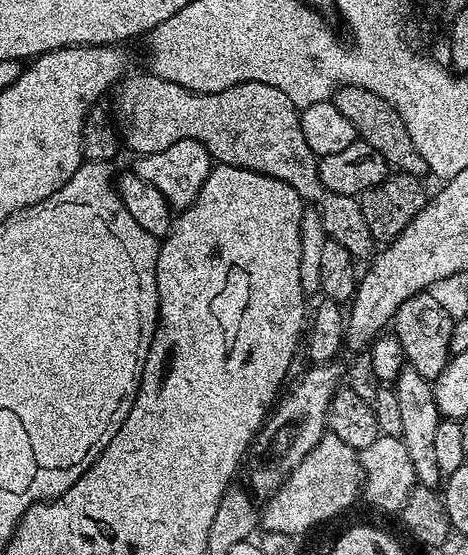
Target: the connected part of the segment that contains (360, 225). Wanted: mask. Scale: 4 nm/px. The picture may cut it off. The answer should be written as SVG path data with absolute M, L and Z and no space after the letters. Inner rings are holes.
M143 71L144 73L136 73L134 75L127 74L121 78L113 88L111 97L116 109L114 112L114 124L117 128L123 146L130 149L135 156L144 156L146 154L157 154L158 151L164 151L170 147L171 143L176 143L182 139L194 139L195 142L202 143L206 147L209 154L217 164L236 166L239 169L252 170L255 173L270 175L271 178L281 179L288 186L294 187L298 191L298 195L306 203L315 205L315 208L321 217L322 227L327 235L327 238L336 241L350 251L355 260L365 259L371 260L376 251L376 240L372 232L366 224L366 219L362 216L359 200L355 197L338 195L337 193L329 193L323 183L320 181L320 176L317 173L318 158L311 151L310 147L306 144L306 139L303 138L302 127L299 115L299 109L290 101L288 95L279 91L278 87L272 87L268 83L258 83L257 81L243 81L240 84L235 84L234 87L224 88L222 91L212 93L196 93L190 91L188 88L182 87L180 84L170 83L169 80L162 79L160 76L154 76L151 71Z

